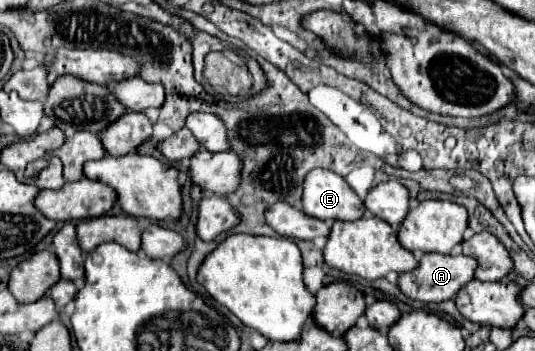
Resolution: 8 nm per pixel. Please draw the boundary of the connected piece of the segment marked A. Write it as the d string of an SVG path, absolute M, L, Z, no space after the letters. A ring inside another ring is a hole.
M424 254L420 258L420 268L416 272L408 272L408 276L400 276L400 290L420 302L444 302L452 300L470 280L474 280L476 260L472 256L444 256L444 254Z

